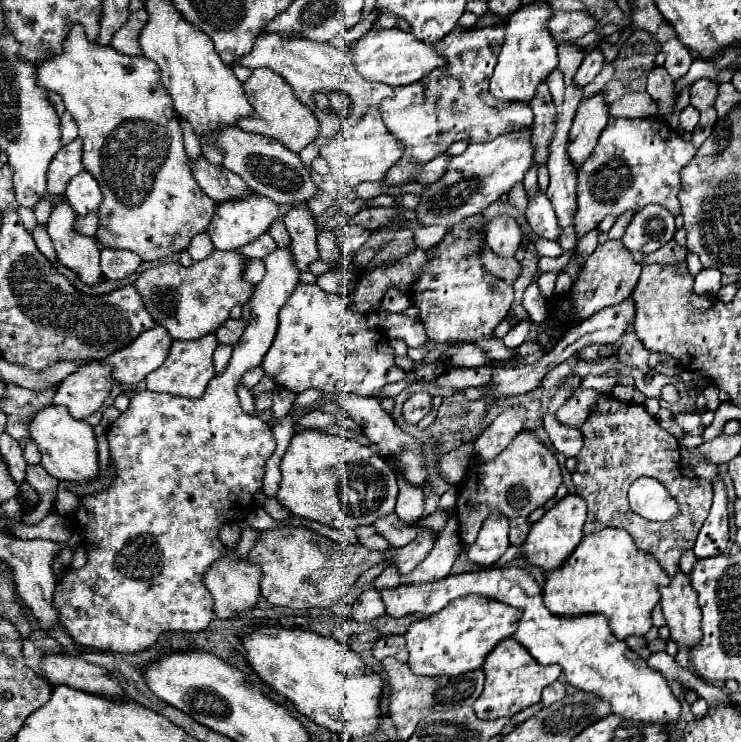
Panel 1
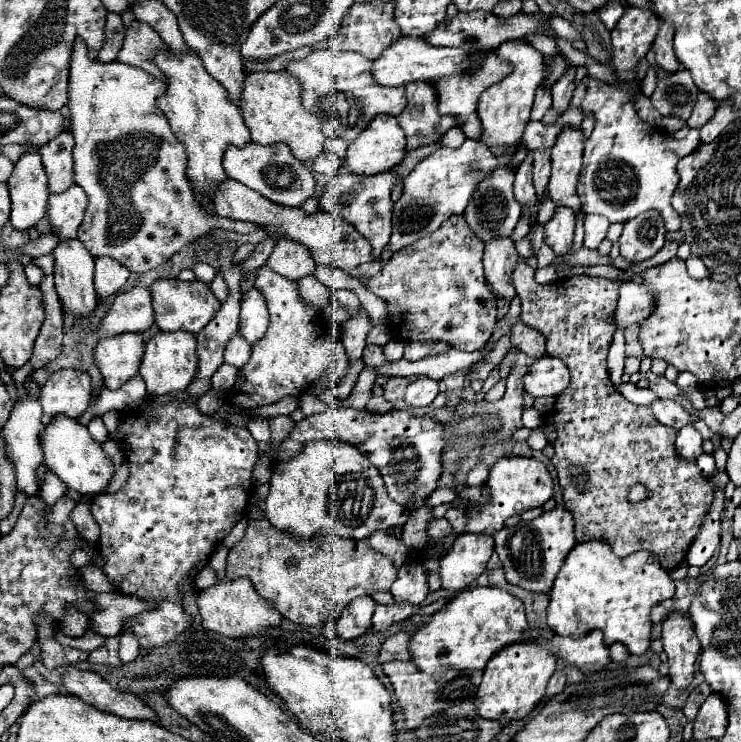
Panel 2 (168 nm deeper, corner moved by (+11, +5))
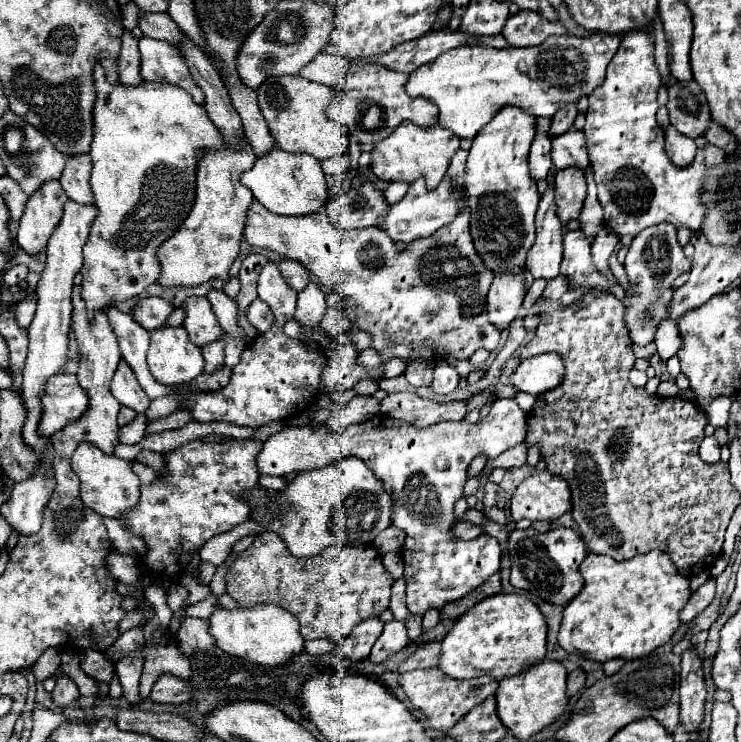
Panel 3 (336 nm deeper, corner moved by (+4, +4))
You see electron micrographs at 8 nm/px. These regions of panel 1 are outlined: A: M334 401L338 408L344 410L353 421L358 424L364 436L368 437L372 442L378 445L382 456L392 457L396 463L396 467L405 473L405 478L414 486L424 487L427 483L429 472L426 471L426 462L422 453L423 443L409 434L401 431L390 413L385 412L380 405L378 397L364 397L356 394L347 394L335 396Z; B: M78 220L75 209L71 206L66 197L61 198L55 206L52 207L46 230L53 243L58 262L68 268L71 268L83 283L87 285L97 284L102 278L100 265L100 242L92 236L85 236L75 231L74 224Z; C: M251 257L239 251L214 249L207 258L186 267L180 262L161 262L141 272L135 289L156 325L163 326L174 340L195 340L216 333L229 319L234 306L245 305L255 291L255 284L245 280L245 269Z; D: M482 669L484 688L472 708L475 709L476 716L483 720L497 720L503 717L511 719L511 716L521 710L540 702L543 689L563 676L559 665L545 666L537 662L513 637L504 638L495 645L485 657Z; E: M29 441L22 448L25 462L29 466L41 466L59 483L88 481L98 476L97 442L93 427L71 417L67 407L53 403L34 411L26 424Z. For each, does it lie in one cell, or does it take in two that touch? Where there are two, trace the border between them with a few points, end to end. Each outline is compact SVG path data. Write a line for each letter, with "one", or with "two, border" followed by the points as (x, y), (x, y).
A: one
B: one
C: one
D: one
E: two, border (29, 438), (37, 446), (41, 463)

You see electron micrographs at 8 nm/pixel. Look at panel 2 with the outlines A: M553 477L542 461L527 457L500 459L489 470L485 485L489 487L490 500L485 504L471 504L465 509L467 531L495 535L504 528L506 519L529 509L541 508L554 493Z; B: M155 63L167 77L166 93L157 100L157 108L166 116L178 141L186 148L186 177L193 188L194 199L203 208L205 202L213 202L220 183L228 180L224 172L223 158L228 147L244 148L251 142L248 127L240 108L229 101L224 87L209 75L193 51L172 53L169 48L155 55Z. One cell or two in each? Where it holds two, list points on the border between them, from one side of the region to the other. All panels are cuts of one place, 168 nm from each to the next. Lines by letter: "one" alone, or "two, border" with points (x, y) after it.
A: one
B: one

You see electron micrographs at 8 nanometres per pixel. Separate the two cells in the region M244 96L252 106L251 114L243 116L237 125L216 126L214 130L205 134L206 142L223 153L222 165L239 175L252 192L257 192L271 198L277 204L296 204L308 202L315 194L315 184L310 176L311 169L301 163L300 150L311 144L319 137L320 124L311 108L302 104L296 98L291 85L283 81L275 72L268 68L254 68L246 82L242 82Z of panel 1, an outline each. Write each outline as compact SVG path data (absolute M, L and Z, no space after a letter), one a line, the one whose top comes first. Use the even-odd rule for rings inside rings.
M254 68L246 82L242 82L244 96L252 106L251 114L237 121L237 127L250 134L260 134L281 142L292 152L300 152L319 137L320 124L311 108L296 98L291 85L268 68Z
M236 125L216 126L205 134L206 142L223 153L222 165L239 175L252 192L271 198L277 204L308 202L315 194L311 169L301 163L299 153L292 152L274 138L244 132Z

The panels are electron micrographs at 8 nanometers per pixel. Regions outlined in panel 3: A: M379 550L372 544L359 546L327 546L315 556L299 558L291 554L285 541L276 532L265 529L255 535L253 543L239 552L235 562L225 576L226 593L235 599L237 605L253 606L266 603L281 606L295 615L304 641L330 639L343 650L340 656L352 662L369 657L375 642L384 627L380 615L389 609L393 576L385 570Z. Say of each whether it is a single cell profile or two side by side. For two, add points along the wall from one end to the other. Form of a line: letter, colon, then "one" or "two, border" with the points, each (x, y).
A: two, border (378, 616), (365, 617), (359, 621), (346, 638), (338, 644)

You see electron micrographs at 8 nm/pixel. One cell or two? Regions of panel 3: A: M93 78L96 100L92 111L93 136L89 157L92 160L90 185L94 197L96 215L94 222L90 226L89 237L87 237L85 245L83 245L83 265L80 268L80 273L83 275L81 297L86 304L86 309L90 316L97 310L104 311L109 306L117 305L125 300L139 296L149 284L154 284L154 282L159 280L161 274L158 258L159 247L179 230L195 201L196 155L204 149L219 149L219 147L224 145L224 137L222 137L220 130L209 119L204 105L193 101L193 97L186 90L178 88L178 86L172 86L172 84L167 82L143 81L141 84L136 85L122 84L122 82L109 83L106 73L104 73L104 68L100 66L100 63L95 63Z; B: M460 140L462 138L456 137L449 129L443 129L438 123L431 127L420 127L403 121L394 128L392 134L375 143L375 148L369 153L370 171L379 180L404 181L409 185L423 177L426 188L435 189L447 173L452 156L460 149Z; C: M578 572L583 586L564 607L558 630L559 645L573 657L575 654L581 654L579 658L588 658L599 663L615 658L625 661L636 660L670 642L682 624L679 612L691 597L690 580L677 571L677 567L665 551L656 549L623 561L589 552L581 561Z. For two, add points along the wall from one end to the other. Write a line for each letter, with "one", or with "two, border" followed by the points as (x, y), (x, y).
A: one
B: one
C: one

